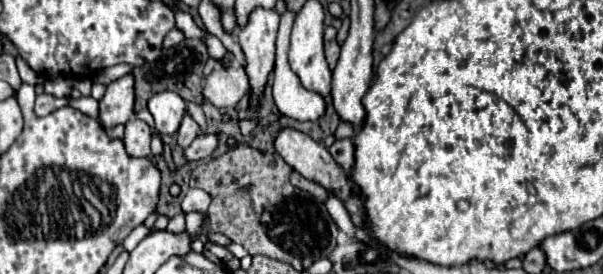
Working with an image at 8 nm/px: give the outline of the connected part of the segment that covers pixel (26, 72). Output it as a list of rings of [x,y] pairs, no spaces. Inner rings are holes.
[[[16,56],[16,66],[18,66],[18,72],[20,72],[20,78],[24,80],[24,82],[28,82],[28,84],[32,84],[32,86],[36,86],[38,82],[40,82],[40,78],[38,78],[38,74],[20,58],[20,56]]]

